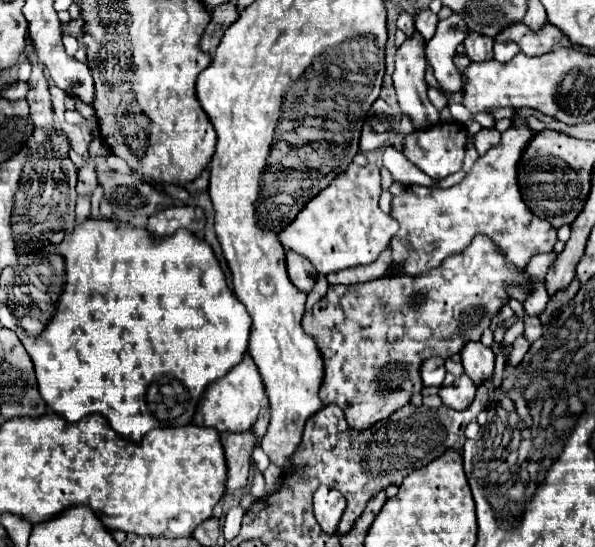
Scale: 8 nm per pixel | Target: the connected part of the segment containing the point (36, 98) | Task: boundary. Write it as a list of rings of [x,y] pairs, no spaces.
[[[28,40],[28,60],[34,64],[32,76],[28,80],[30,92],[26,96],[26,100],[30,104],[30,116],[32,116],[36,126],[46,126],[46,128],[54,130],[54,110],[52,110],[50,92],[48,92],[48,82],[42,74],[42,64],[38,62],[38,58],[34,54],[30,40]]]

